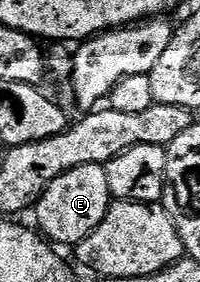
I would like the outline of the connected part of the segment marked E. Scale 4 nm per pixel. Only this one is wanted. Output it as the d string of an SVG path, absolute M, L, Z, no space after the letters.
M82 165L78 169L70 169L62 177L55 179L40 196L35 204L34 212L36 211L36 219L40 222L41 228L39 227L39 230L53 244L69 243L69 245L75 245L83 241L104 220L112 202L113 197L110 193L110 185L106 181L104 167L101 165Z

